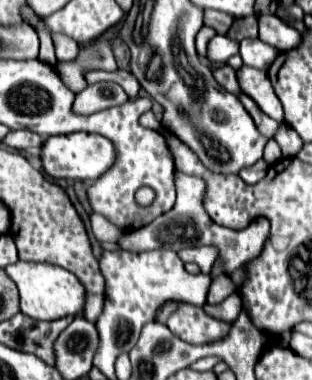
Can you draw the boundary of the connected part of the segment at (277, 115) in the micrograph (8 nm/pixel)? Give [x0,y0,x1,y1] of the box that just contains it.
[238,65,284,121]

